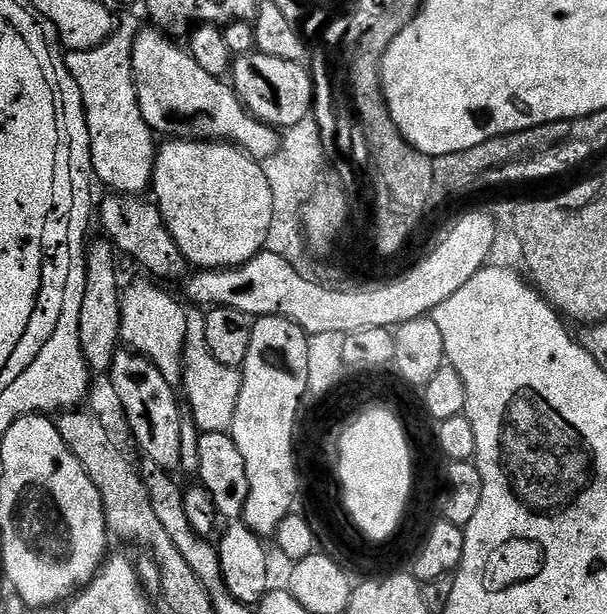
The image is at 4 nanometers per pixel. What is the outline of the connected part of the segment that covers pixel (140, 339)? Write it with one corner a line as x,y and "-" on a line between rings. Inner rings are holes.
145,280
134,281
130,289
122,289
122,341
134,352
144,355
152,364
160,367
160,375
164,375
170,385
178,387
182,384
182,352
184,339
188,335
187,306
181,305
172,294
165,293
161,284

